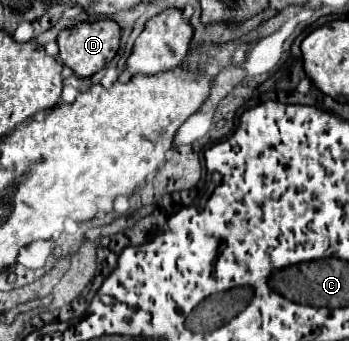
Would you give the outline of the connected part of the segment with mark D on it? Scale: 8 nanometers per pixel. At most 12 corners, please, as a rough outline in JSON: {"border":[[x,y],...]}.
{"border":[[113,19],[77,23],[59,33],[59,57],[91,77],[117,53]]}

